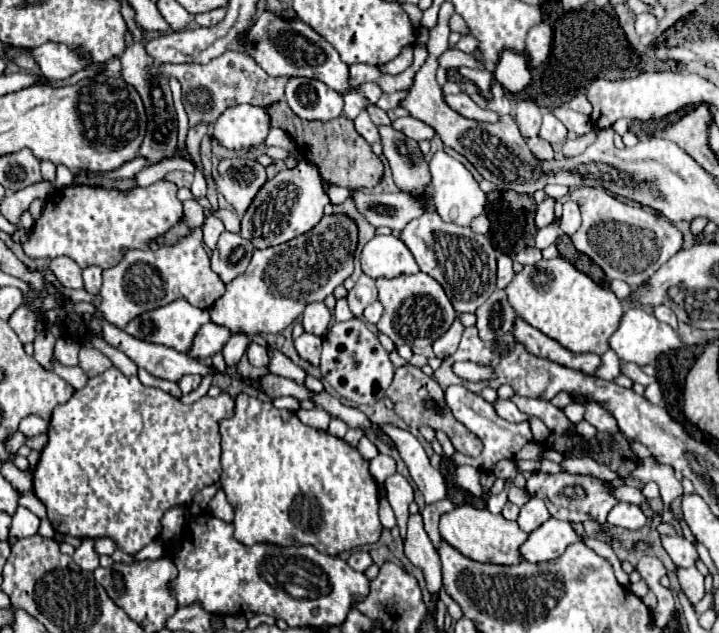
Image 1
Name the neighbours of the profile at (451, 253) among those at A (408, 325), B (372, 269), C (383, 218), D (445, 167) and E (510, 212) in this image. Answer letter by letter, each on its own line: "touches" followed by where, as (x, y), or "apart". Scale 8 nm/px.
A: touches (443, 289)
B: touches (410, 252)
C: touches (415, 218)
D: touches (448, 221)
E: touches (492, 244)

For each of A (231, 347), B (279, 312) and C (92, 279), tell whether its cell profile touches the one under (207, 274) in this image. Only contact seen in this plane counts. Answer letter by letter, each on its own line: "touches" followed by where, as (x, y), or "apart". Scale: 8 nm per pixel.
A: apart
B: touches (219, 297)
C: touches (102, 281)

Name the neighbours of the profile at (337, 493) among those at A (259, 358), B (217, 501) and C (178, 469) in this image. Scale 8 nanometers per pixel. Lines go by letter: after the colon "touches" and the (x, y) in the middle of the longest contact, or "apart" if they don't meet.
A: apart
B: touches (227, 500)
C: touches (220, 439)

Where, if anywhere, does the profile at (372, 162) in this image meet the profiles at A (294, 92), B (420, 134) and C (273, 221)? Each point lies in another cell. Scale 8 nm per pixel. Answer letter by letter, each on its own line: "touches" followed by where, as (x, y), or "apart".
A: touches (309, 120)
B: apart
C: touches (315, 166)

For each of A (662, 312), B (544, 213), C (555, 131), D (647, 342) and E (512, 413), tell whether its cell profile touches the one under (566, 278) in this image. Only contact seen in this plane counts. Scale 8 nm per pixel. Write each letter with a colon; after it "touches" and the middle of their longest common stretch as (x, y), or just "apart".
A: apart
B: apart
C: apart
D: touches (617, 327)
E: apart

